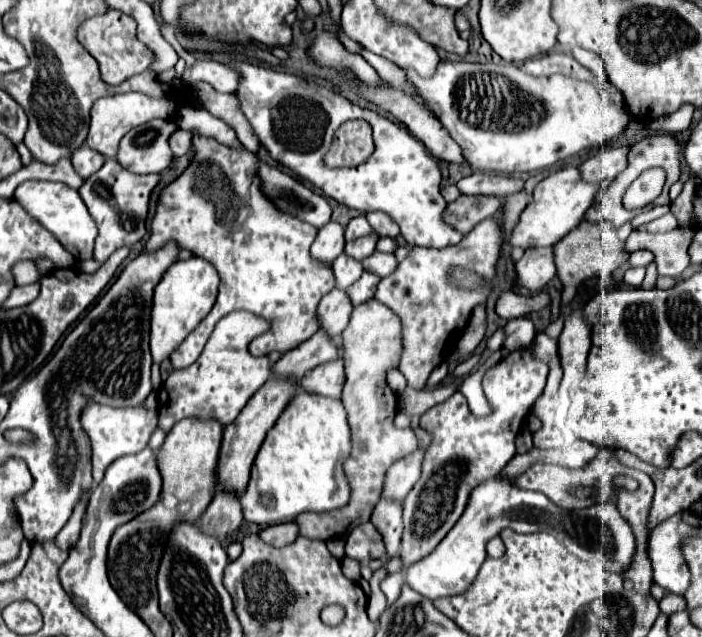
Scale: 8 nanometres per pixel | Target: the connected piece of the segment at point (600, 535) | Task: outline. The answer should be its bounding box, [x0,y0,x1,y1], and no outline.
[406,475,634,601]

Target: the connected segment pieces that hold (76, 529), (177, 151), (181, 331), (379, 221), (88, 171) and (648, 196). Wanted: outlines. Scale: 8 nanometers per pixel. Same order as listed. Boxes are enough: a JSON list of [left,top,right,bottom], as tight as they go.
[[56,493,88,551],[170,129,192,157],[150,257,220,363],[366,211,400,235],[72,145,104,179],[624,169,664,209]]

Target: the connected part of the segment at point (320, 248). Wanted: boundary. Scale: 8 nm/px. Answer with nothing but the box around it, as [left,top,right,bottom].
[310,221,344,265]

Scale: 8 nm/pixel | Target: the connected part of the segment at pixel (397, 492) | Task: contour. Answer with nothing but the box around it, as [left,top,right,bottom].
[382,449,424,501]

